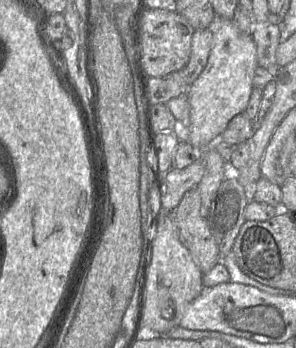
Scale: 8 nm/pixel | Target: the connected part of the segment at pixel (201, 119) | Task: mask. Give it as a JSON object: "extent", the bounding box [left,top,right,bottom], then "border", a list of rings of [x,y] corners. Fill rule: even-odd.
{"extent":[186,18,258,149],"border":[[[217,18],[212,30],[213,41],[207,65],[186,90],[190,105],[187,142],[198,149],[215,144],[230,120],[245,111],[258,67],[257,48],[251,34],[242,33],[232,20],[220,18]]]}

